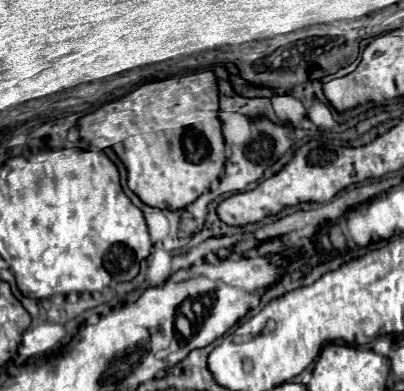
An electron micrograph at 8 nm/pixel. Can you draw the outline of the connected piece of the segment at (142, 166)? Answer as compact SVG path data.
M200 70L190 74L191 75L173 76L165 80L154 80L154 81L146 82L144 84L141 84L138 88L136 88L134 91L130 92L126 96L121 97L112 102L106 103L95 110L95 111L99 111L101 107L105 107L105 105L107 105L107 107L115 107L115 111L119 109L119 113L125 113L125 111L127 111L127 115L131 115L131 113L135 115L135 121L137 121L137 125L139 125L139 127L137 127L137 131L135 131L135 133L133 133L133 131L129 131L129 137L127 137L127 139L123 139L123 141L119 141L119 143L115 143L115 145L111 145L111 148L115 153L117 153L119 159L123 161L123 165L125 165L125 169L127 169L127 185L129 185L129 189L131 189L131 191L133 191L133 193L135 193L135 195L137 195L137 197L139 197L139 199L141 199L143 203L147 203L147 205L151 205L151 207L159 207L159 209L183 209L183 207L187 207L189 203L193 203L193 201L195 201L195 199L197 199L197 197L199 197L199 195L201 195L201 193L203 193L205 189L209 189L209 185L211 185L211 181L213 181L213 179L217 179L217 177L219 177L219 175L223 173L223 163L225 163L225 147L223 147L223 135L221 135L221 121L219 121L219 117L217 117L217 113L219 113L219 89L218 89L217 78L212 70Z

